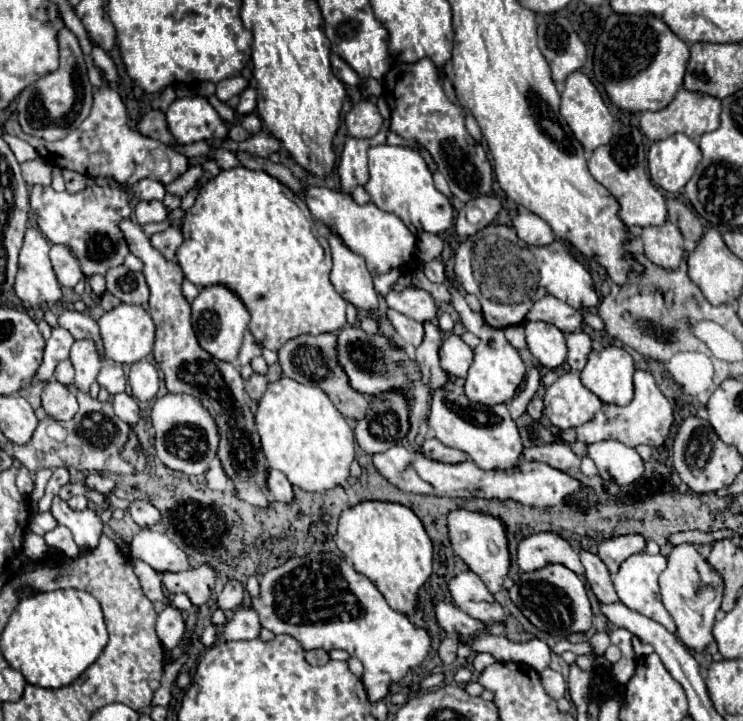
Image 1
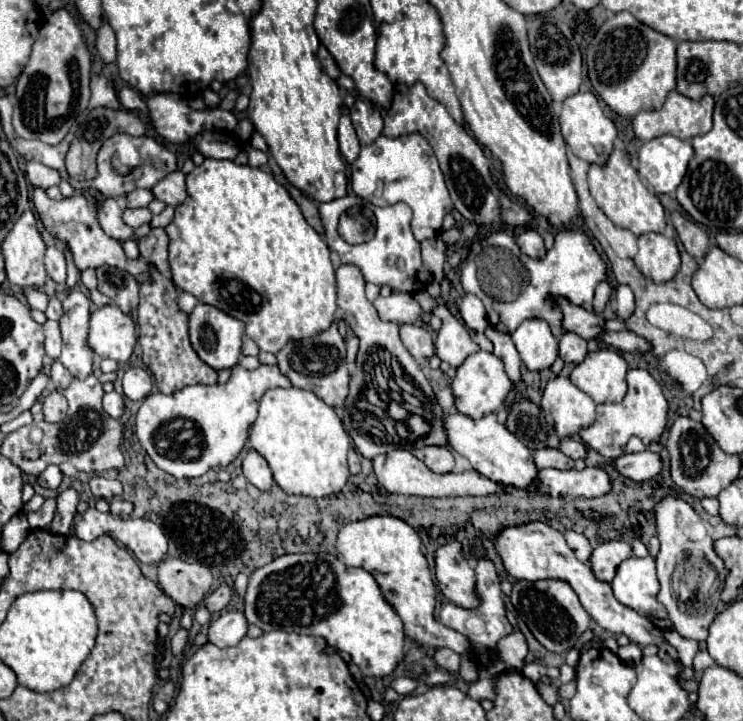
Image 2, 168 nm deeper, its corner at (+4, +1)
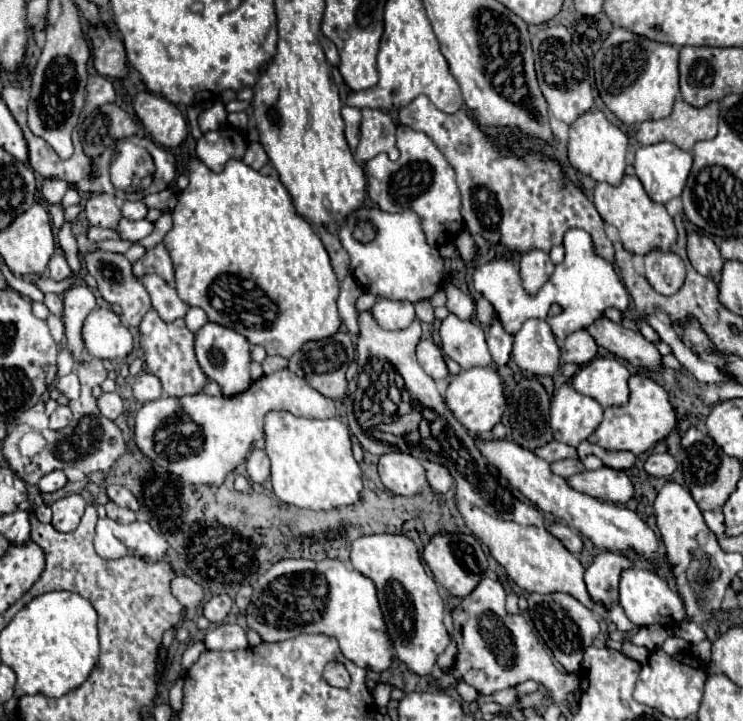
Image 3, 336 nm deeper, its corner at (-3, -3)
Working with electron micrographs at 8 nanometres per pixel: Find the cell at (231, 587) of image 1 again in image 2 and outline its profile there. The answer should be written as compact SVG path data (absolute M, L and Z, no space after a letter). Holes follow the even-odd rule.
M222 583L216 591L212 591L212 593L204 599L204 605L208 607L210 613L218 613L218 611L222 611L222 609L228 607L230 599L232 599L232 589L230 589L230 585Z

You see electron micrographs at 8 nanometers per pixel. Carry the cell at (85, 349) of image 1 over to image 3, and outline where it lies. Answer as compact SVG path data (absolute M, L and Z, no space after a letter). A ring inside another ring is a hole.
M73 285L65 291L65 309L63 309L63 321L65 321L65 337L71 353L75 355L75 361L83 361L83 339L81 339L81 327L85 317L97 307L95 295L87 285Z

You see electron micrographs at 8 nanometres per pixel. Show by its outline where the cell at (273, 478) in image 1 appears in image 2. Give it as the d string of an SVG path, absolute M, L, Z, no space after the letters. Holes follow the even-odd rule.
M250 451L242 463L242 471L244 471L244 477L256 485L260 491L270 491L272 485L274 485L274 477L272 477L272 471L266 463L266 459L262 455L258 455L256 451Z

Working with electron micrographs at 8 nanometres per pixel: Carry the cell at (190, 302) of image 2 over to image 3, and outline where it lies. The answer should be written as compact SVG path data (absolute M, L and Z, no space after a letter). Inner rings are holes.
M191 307L191 309L187 311L187 315L185 315L185 323L187 323L187 329L189 329L191 333L197 333L197 331L207 323L207 315L205 315L205 311L199 309L199 307Z

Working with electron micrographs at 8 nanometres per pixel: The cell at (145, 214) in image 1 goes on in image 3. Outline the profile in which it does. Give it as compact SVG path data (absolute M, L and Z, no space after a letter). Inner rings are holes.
M121 219L117 225L117 233L123 241L131 241L137 243L141 239L145 239L153 229L153 223L149 223L147 219L139 219L139 221L129 221L129 219Z

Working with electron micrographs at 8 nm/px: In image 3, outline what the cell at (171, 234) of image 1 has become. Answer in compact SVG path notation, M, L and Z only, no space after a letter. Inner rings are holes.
M159 243L153 249L149 249L137 263L133 263L133 275L137 279L143 277L143 275L149 275L149 273L157 273L167 283L173 281L171 257L169 257L169 253L167 253L167 249L165 249L163 243Z

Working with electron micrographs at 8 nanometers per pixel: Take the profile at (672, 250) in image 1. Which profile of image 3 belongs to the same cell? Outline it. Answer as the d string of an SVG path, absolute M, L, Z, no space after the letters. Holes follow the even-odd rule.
M651 251L645 255L649 285L661 295L673 295L685 281L685 263L675 253Z

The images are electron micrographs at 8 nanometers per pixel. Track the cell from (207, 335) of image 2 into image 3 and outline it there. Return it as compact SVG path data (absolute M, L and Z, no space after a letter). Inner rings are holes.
M207 323L201 327L195 335L195 355L199 361L201 371L207 375L209 381L215 381L221 387L223 397L233 397L251 385L251 375L249 375L249 365L251 365L251 355L249 355L249 343L239 335L237 331L231 331L227 327L219 327L217 323Z

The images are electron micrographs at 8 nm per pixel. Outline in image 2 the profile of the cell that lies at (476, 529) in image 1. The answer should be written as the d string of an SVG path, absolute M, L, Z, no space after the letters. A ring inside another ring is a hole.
M480 545L472 547L472 555L478 557L478 563L476 563L474 571L476 571L476 577L478 577L476 579L476 591L480 595L480 607L468 610L462 609L462 607L453 603L447 603L440 611L440 621L446 627L466 635L472 641L474 653L480 653L480 655L476 655L476 663L486 663L492 657L492 651L496 651L496 643L500 641L500 637L512 633L512 625L506 619L506 609L504 609L504 601L502 601L502 591L500 591L500 579L498 579L494 563L486 557L484 547L480 547Z

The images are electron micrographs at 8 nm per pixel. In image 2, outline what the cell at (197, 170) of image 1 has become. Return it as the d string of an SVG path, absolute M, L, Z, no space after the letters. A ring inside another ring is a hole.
M172 171L152 189L154 197L170 207L178 207L186 199L186 175L182 171Z

